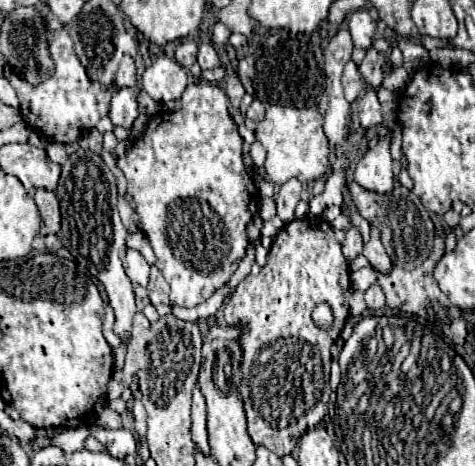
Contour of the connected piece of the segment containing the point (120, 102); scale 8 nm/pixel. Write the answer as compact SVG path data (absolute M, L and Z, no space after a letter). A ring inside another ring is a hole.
M129 87L117 89L109 107L109 119L113 121L113 125L131 129L137 115L139 111L137 111L137 101L135 101L135 91Z

